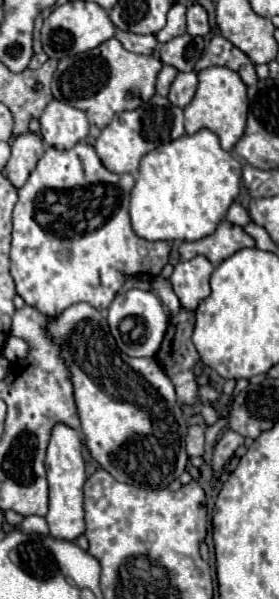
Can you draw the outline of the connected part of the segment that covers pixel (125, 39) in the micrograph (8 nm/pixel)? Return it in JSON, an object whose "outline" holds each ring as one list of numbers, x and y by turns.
{"outline":[[117,32,115,38,129,52,135,52,135,54,151,54,155,50,155,46,159,44,155,36,141,36,141,34,133,34,133,32]]}

